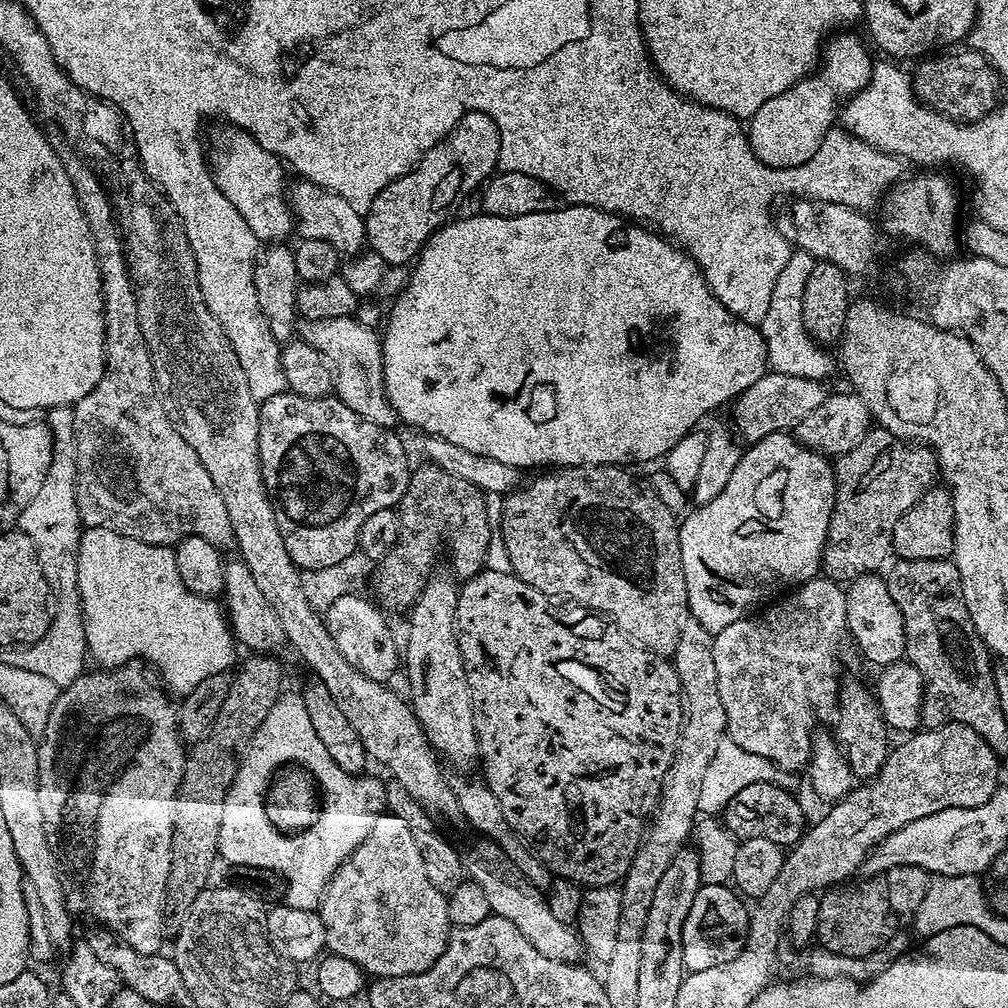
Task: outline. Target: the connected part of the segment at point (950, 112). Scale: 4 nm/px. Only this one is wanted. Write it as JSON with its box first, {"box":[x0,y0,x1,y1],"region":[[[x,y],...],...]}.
{"box":[912,51,1002,122],"region":[[[963,51],[956,52],[953,56],[936,54],[921,59],[912,76],[912,86],[921,104],[927,104],[935,112],[941,112],[954,121],[975,122],[997,111],[996,99],[1000,96],[1002,85],[996,68],[982,53]]]}

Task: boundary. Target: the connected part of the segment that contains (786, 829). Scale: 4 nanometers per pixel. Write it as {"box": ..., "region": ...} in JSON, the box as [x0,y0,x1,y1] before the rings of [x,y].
{"box":[722,782,806,846],"region":[[[754,782],[754,786],[746,786],[738,790],[730,798],[730,802],[724,807],[722,824],[732,833],[737,841],[749,840],[750,838],[770,838],[770,842],[781,846],[791,846],[798,843],[806,831],[804,824],[804,808],[787,792],[787,787],[772,782]]]}

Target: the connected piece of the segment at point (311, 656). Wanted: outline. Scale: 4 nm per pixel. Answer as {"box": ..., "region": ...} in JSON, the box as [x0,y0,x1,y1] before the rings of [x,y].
{"box":[114,174,461,816],"region":[[[137,174],[133,180],[120,180],[114,188],[114,207],[118,217],[120,231],[124,237],[124,251],[128,257],[128,273],[132,275],[132,285],[136,287],[138,302],[138,326],[142,326],[142,338],[146,338],[146,346],[150,350],[150,362],[154,370],[156,388],[160,391],[160,400],[164,404],[170,422],[190,442],[194,454],[206,466],[206,474],[210,474],[210,482],[222,494],[222,502],[226,502],[226,514],[230,514],[234,548],[237,548],[239,559],[254,574],[254,582],[262,590],[266,602],[274,606],[274,614],[278,614],[278,622],[282,622],[284,639],[287,647],[293,648],[302,659],[308,663],[312,672],[317,672],[319,683],[330,690],[334,702],[338,702],[338,710],[346,714],[350,726],[362,738],[362,746],[373,761],[388,760],[391,779],[397,780],[418,802],[420,807],[429,814],[441,812],[444,816],[461,815],[460,803],[456,792],[452,789],[449,777],[444,777],[440,769],[441,761],[437,758],[424,732],[420,728],[412,705],[403,695],[391,692],[388,684],[374,682],[374,678],[366,678],[366,674],[358,674],[346,658],[342,658],[342,650],[334,646],[334,638],[330,638],[330,630],[324,624],[324,617],[312,609],[308,601],[308,592],[304,589],[301,569],[297,568],[290,554],[286,554],[286,542],[280,533],[278,522],[274,518],[272,503],[268,501],[266,486],[260,473],[258,458],[258,422],[260,409],[257,400],[250,394],[250,386],[246,382],[246,374],[238,362],[238,354],[234,354],[234,346],[226,338],[218,318],[206,306],[204,296],[200,292],[200,283],[196,280],[196,259],[192,253],[190,242],[184,233],[184,222],[173,208],[167,196],[153,184],[147,176]]]}

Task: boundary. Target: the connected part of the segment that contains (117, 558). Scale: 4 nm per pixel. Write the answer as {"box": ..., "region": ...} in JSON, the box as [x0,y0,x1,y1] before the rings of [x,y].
{"box":[78,528,234,694],"region":[[[84,528],[80,533],[80,545],[78,546],[78,590],[80,591],[82,610],[84,611],[88,656],[91,659],[96,659],[100,663],[97,665],[101,669],[117,668],[123,664],[128,664],[131,660],[142,660],[156,669],[157,673],[162,677],[163,683],[173,693],[187,694],[194,691],[198,686],[198,682],[206,682],[206,678],[210,678],[219,672],[227,673],[233,667],[232,648],[234,649],[234,637],[225,609],[215,599],[194,594],[184,585],[182,578],[178,578],[176,554],[171,547],[163,548],[146,542],[138,542],[134,538],[126,538],[114,530],[106,530],[105,528]]]}

